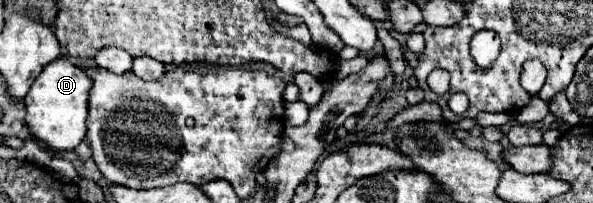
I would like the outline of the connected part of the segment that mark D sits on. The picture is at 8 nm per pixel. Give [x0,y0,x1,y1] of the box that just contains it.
[24,57,92,151]

